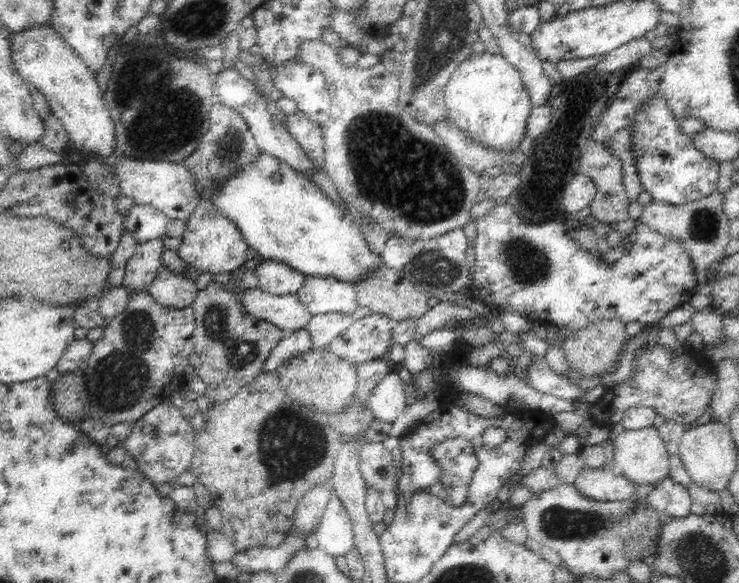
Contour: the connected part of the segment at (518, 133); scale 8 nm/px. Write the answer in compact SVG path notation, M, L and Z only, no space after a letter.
M472 54L452 74L445 88L447 118L472 140L498 151L515 151L524 138L532 111L530 95L518 70L502 55Z

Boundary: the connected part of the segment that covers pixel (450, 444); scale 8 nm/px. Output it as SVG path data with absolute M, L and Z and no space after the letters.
M457 436L448 438L434 444L430 455L442 467L440 480L431 488L433 495L455 508L462 506L478 464L471 442Z

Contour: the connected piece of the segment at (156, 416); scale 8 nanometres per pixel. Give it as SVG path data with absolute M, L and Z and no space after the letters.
M164 402L151 408L134 423L130 434L122 440L123 448L125 454L135 458L137 469L158 487L174 483L182 472L187 471L195 451L195 432L178 407Z

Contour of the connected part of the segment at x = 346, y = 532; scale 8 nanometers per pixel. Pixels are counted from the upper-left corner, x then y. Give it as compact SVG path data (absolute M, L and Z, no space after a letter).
M334 490L313 534L318 540L318 547L333 558L345 557L355 548L353 523Z

